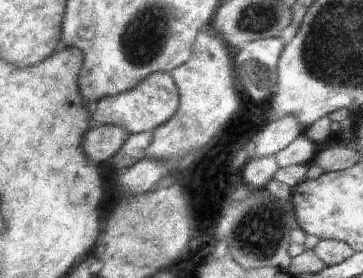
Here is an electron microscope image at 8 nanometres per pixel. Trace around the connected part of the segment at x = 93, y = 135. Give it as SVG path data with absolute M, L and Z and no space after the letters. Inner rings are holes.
M94 124L86 136L84 147L96 163L105 164L125 146L131 135L132 132L121 125Z

